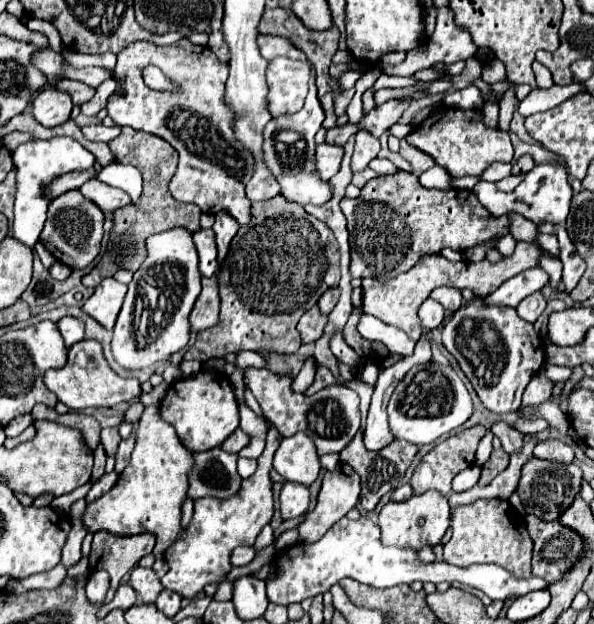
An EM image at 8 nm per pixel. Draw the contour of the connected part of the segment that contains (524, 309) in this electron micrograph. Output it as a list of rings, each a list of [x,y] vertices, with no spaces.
[[[539,291],[533,293],[533,295],[529,295],[529,297],[525,297],[525,299],[517,305],[517,313],[519,313],[525,321],[529,321],[529,323],[535,323],[537,317],[543,313],[543,309],[545,309],[545,297],[543,297]]]

